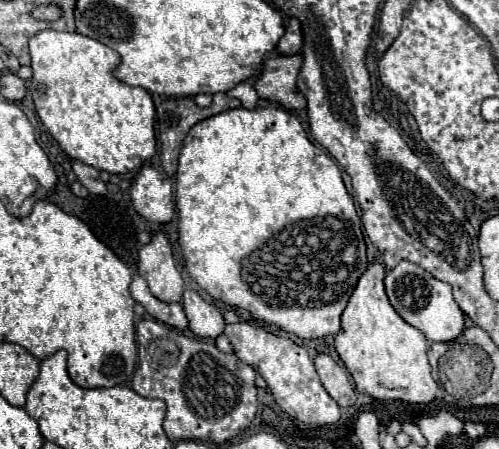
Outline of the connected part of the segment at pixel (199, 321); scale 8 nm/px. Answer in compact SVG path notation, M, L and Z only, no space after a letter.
M187 289L183 293L183 311L189 321L189 329L203 339L215 339L223 333L225 319L221 317L219 307L213 303L207 303L197 291Z

